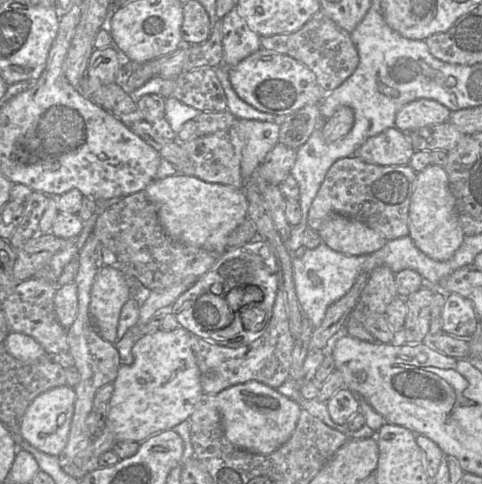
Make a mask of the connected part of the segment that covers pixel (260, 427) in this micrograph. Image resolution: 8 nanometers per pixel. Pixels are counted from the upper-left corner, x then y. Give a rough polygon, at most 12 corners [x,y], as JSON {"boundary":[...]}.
{"boundary":[[258,381],[215,396],[226,438],[273,453],[301,412]]}

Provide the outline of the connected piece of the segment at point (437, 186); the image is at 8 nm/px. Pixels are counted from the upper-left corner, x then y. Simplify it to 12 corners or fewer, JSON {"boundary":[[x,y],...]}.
{"boundary":[[444,167],[417,172],[409,236],[433,260],[465,234]]}

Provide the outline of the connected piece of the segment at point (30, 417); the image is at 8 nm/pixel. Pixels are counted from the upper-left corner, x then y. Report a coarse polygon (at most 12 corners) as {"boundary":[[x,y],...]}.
{"boundary":[[67,385],[39,394],[23,415],[23,439],[58,457],[75,399]]}

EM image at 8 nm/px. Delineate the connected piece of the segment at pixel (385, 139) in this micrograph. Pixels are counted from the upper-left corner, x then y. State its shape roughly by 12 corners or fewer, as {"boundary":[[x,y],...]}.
{"boundary":[[391,127],[352,156],[369,164],[409,164],[408,133]]}

